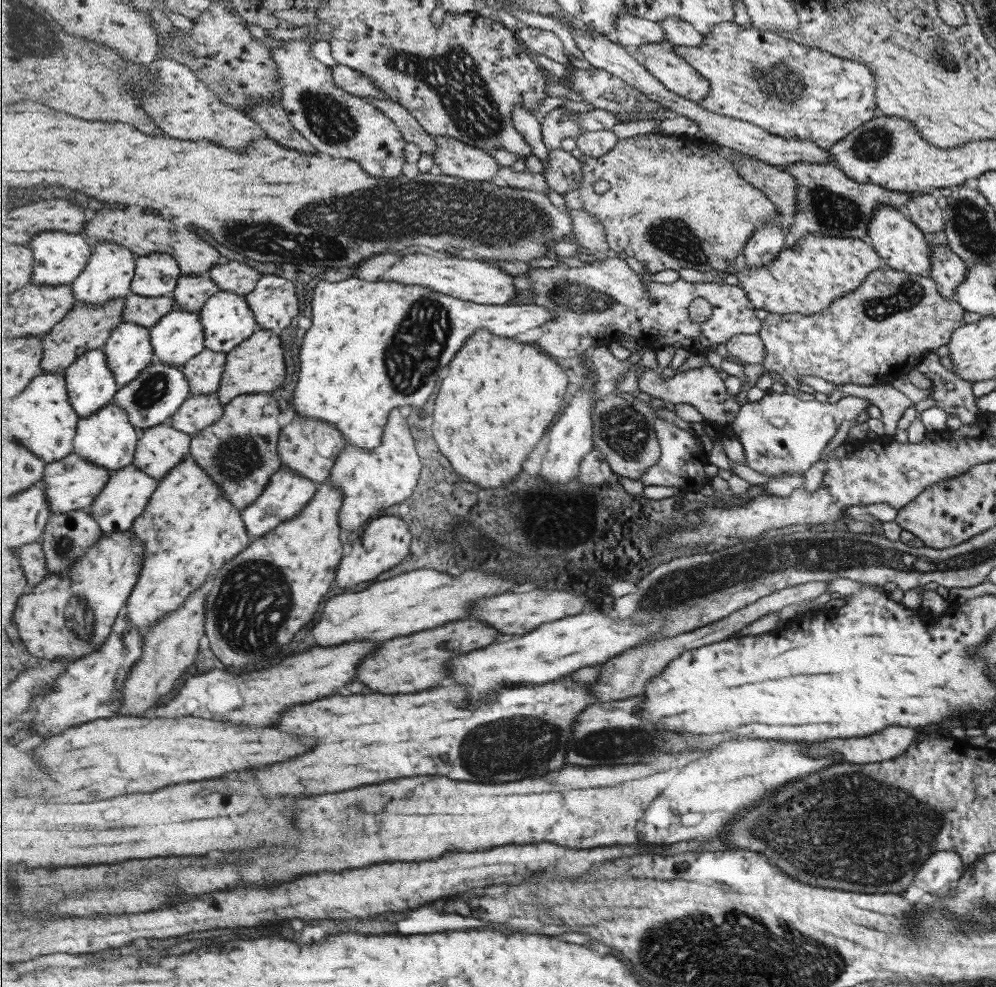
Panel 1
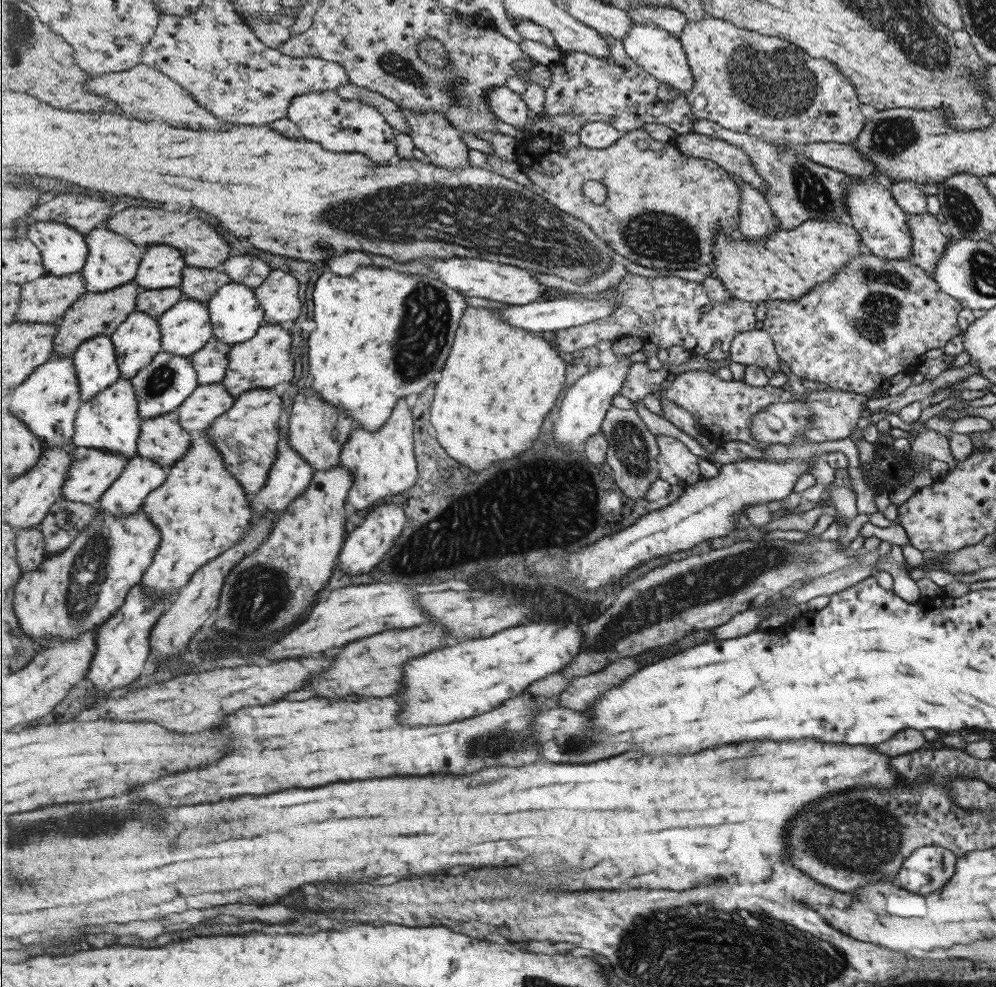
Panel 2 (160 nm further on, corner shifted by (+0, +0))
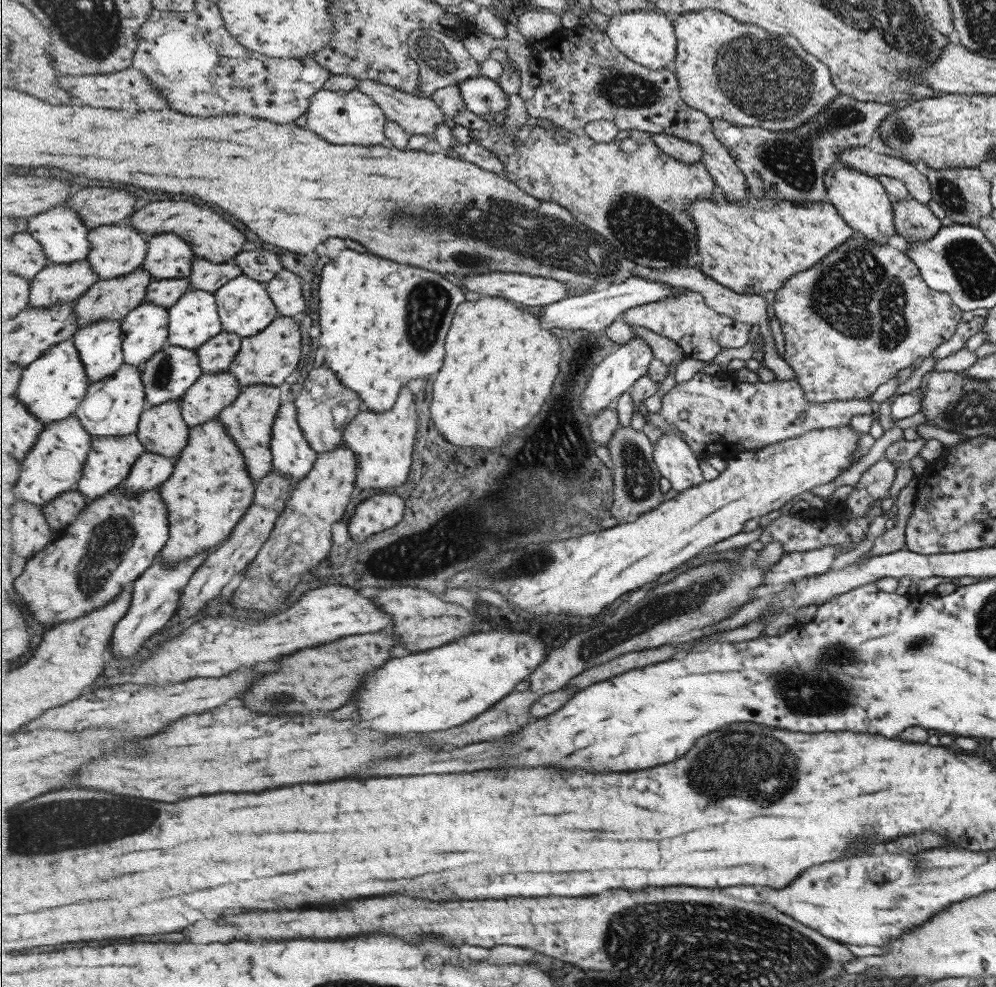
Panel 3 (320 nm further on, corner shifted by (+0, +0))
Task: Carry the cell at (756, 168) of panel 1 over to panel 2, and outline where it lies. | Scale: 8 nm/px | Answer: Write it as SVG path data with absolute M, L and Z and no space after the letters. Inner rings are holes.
M695 132L677 135L674 142L687 156L718 162L725 170L737 176L736 178L741 178L753 188L757 188L763 196L764 192L769 190L767 183L754 169L751 157L733 143Z

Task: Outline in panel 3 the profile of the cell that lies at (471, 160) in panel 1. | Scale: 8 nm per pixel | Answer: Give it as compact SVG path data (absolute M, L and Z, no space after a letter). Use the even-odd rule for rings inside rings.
M358 79L358 89L382 107L389 120L398 122L410 135L431 135L434 137L435 130L437 130L435 126L445 122L441 108L430 97L400 91L382 82L369 79Z

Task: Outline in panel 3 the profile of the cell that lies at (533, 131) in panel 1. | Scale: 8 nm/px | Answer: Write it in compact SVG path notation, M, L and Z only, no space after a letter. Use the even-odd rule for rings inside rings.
M473 77L460 84L460 96L468 110L477 115L505 113L509 102L507 93L495 81L487 77Z

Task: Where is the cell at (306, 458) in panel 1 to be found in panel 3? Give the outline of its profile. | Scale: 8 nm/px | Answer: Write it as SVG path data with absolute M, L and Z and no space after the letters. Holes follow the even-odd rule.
M321 365L309 372L304 382L303 391L297 397L296 402L298 419L305 433L305 438L318 454L335 450L344 442L344 430L351 421L363 410L363 399L345 388L337 373L329 367Z

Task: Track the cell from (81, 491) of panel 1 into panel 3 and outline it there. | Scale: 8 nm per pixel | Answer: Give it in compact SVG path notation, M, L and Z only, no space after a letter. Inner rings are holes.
M138 433L127 436L94 436L84 475L75 489L87 496L89 501L105 496L110 490L124 484L134 464L146 453Z

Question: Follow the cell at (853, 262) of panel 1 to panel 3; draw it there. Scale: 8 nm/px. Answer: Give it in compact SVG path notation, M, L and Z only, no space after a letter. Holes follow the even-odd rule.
M718 189L717 199L694 200L686 208L686 212L694 218L697 225L699 254L702 258L701 271L719 284L741 294L761 295L783 288L791 276L819 264L827 253L854 233L854 230L843 222L837 211L825 201L774 203L769 197L759 198L752 192L746 201L731 201L720 193L722 191Z

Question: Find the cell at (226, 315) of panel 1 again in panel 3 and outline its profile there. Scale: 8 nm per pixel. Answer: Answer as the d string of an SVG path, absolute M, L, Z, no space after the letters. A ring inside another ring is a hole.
M243 273L217 290L218 311L223 330L239 336L252 337L262 333L279 316L278 306L267 290L268 285Z

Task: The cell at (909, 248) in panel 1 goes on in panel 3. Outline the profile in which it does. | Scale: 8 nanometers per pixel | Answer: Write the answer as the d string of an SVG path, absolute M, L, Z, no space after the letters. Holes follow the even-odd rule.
M840 163L829 167L822 175L827 202L854 231L859 231L868 241L875 244L891 244L895 241L891 198L882 185L863 171L843 167Z

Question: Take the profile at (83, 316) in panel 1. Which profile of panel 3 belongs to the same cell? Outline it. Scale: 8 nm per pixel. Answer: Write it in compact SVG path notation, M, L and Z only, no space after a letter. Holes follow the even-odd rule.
M145 265L134 273L119 278L97 281L82 297L75 301L75 308L79 317L78 330L93 321L123 320L132 310L147 301L148 286L152 281L153 278Z

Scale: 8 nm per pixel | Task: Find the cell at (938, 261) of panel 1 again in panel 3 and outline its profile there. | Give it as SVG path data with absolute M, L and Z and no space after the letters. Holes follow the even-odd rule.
M909 198L891 199L890 205L894 229L898 237L905 240L905 245L930 239L940 227L939 219L931 213L927 204Z

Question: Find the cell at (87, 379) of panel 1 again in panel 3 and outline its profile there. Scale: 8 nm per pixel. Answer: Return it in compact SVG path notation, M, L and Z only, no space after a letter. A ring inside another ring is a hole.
M115 319L93 321L74 334L90 384L112 377L126 362L122 323Z

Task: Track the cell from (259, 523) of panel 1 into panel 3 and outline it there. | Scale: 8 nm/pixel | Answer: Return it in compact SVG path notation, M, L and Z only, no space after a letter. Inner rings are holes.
M289 399L282 405L274 424L272 442L274 468L292 478L294 484L311 472L318 459L318 452L311 447L301 428L296 399Z

